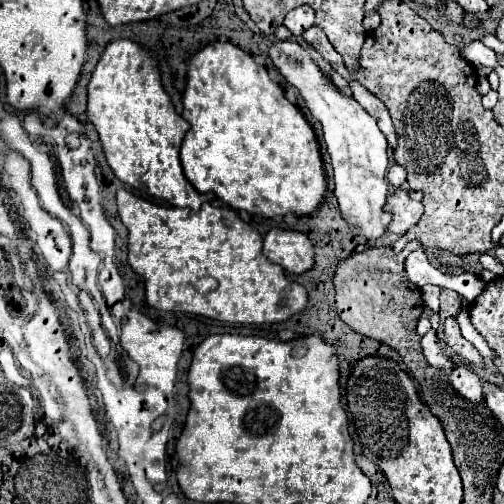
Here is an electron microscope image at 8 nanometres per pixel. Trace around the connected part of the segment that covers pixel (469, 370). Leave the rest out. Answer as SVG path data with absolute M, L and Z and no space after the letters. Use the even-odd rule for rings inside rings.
M454 364L452 372L450 372L450 380L452 380L452 386L456 388L456 392L460 392L460 396L464 396L466 400L476 402L476 400L484 398L482 382L470 364Z

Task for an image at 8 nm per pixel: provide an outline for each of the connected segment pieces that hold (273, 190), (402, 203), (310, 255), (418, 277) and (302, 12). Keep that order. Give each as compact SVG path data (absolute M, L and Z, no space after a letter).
M214 42L214 44L208 44L206 48L202 48L190 60L190 66L188 66L188 86L184 90L182 102L184 102L182 116L188 120L190 130L186 132L186 136L182 140L180 162L182 162L184 176L188 178L188 182L198 192L214 192L230 208L234 208L234 210L246 210L248 214L260 214L264 218L276 218L276 216L286 216L286 214L308 216L308 214L312 214L318 208L318 204L324 198L324 168L322 168L322 154L320 154L320 146L318 146L316 134L314 134L312 126L308 124L308 120L304 118L304 114L284 96L284 90L276 82L270 80L266 68L258 66L250 54L246 54L238 46L232 46L230 42L224 42L224 44L222 42Z
M398 188L388 196L388 210L394 216L388 226L388 232L404 236L414 224L418 224L418 220L422 218L424 206L422 202L412 200L404 188Z
M274 228L264 238L264 256L286 272L302 274L314 266L314 246L306 234Z
M416 248L408 254L406 258L406 272L408 272L408 280L412 284L416 284L418 288L422 288L424 284L436 284L436 286L444 286L448 288L452 282L450 282L450 276L448 274L442 274L438 268L434 268L424 250L422 248Z
M310 6L294 8L284 18L284 26L290 30L292 36L302 36L312 24L314 24L314 12Z

